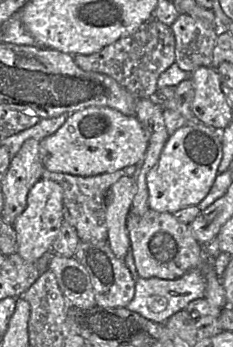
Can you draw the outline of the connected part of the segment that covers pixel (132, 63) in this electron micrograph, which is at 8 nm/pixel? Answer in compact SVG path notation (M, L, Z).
M154 20L142 24L135 32L89 55L73 55L84 71L108 75L136 98L150 98L158 92L159 76L175 63L175 39L172 33Z

